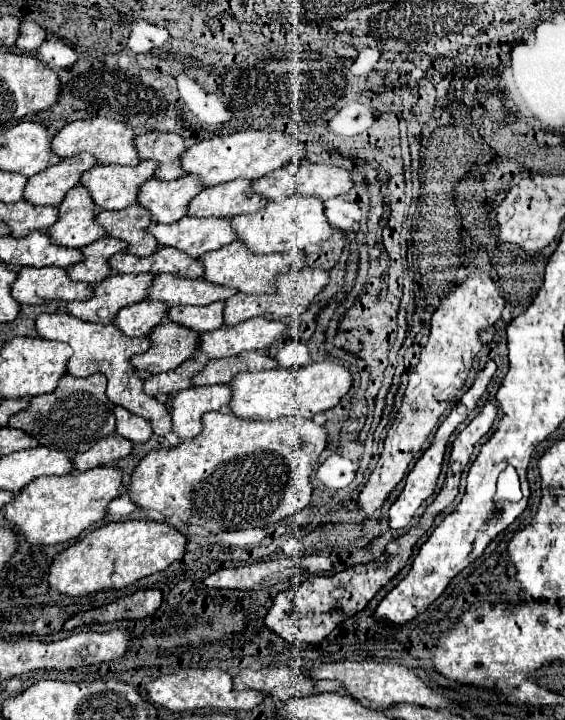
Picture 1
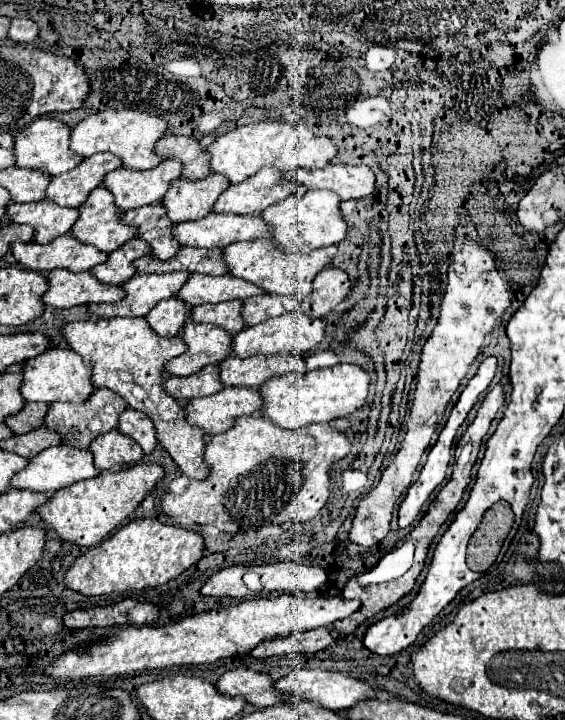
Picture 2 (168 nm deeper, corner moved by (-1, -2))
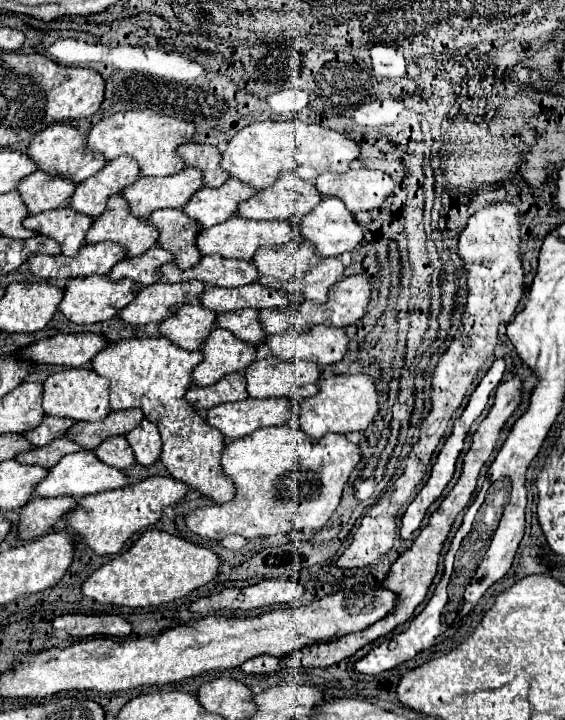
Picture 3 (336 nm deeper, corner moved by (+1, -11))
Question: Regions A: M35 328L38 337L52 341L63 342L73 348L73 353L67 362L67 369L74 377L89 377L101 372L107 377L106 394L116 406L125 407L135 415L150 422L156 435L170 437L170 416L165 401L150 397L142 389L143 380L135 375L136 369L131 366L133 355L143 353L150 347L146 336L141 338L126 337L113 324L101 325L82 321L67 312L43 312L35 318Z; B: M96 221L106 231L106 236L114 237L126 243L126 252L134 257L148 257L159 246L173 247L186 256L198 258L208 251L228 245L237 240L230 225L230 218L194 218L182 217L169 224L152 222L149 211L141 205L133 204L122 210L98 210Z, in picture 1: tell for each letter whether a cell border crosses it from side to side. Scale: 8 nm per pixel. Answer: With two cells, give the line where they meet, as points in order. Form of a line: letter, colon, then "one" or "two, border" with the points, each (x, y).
A: one
B: two, border (151, 221), (145, 230), (160, 245)

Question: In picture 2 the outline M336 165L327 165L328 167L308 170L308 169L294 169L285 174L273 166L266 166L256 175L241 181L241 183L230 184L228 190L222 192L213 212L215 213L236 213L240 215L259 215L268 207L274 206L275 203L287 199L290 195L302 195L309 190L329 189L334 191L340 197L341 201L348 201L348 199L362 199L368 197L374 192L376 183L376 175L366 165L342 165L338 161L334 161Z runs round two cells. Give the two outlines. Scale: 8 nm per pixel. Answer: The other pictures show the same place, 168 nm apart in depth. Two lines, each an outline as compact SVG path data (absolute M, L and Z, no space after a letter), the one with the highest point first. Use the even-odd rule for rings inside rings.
M334 161L336 165L327 165L328 167L308 170L294 169L285 174L285 180L298 179L308 190L329 189L334 191L340 197L341 201L348 199L362 199L368 197L374 192L376 175L366 165L342 165Z
M266 166L241 183L230 184L216 200L213 212L261 216L268 207L290 195L302 195L309 191L300 180L284 178L285 173L280 169Z

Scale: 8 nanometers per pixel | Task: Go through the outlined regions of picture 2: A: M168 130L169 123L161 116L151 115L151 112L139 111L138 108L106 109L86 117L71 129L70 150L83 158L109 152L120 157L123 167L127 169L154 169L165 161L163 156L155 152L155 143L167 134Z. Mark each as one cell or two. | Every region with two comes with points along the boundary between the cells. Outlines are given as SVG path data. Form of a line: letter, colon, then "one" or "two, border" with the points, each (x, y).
A: one

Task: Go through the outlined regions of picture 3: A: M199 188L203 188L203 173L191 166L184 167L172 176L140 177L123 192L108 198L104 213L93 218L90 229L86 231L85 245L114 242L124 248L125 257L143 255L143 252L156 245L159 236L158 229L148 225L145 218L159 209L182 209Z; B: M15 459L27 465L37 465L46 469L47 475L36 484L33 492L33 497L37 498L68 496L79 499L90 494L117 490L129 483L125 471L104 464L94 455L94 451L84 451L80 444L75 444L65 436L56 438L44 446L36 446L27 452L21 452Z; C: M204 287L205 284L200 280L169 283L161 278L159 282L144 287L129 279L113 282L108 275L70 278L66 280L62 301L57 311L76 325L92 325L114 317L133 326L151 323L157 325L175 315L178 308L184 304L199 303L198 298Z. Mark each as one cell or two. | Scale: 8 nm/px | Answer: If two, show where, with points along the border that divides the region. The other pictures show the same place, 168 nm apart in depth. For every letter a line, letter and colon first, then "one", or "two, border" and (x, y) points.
A: two, border (119, 193), (127, 203), (129, 210), (134, 215), (144, 219)
B: two, border (82, 450), (79, 449), (75, 452), (66, 453), (47, 471)
C: two, border (144, 287), (130, 302), (117, 316)

